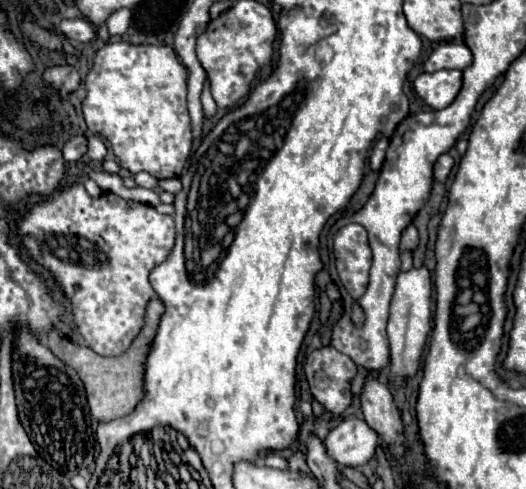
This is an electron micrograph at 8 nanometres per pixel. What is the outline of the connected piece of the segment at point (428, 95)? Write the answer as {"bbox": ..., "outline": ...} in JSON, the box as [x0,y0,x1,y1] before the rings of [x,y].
{"bbox":[414,70,462,110],"outline":[[[438,70],[438,72],[424,72],[414,80],[416,94],[432,108],[442,110],[446,108],[462,88],[462,72],[460,70]]]}

